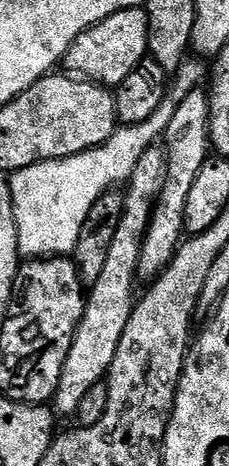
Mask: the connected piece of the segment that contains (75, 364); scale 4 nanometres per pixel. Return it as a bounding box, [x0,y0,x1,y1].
[53,145,167,415]

